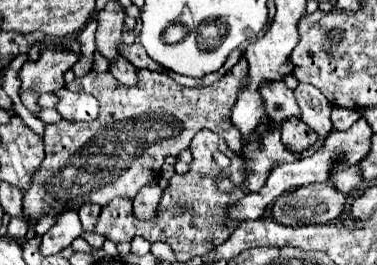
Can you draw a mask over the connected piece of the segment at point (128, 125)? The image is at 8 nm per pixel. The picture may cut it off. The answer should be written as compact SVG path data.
M241 57L239 63L227 71L215 85L207 87L181 87L165 73L153 73L147 69L139 71L139 83L135 87L129 87L129 101L127 101L127 87L119 85L111 75L95 75L93 71L83 77L75 79L69 89L83 89L99 93L95 97L101 99L101 113L95 119L95 123L77 123L77 127L71 129L59 129L57 135L43 135L45 141L45 159L39 167L39 171L33 175L31 187L23 193L23 215L29 227L33 227L41 217L55 217L59 211L81 207L83 203L99 203L101 207L111 203L115 197L129 197L133 199L141 187L151 185L161 175L161 165L167 155L179 155L185 151L201 129L211 129L213 133L221 135L227 143L227 147L239 155L239 129L227 121L231 115L231 105L235 103L235 97L239 95L239 85L247 81L247 59Z

